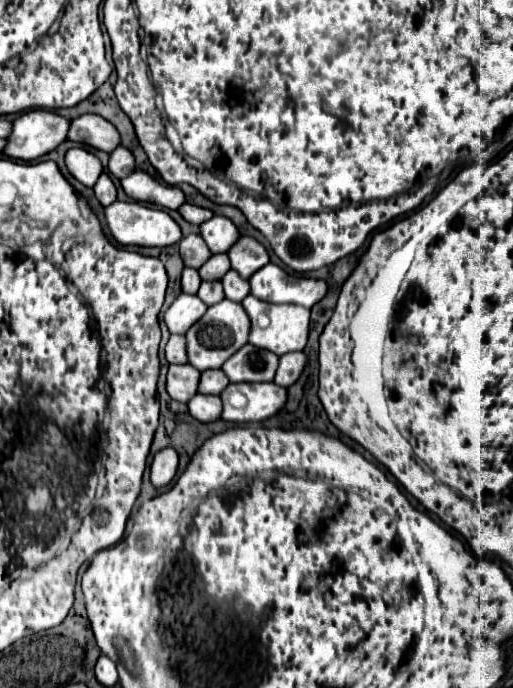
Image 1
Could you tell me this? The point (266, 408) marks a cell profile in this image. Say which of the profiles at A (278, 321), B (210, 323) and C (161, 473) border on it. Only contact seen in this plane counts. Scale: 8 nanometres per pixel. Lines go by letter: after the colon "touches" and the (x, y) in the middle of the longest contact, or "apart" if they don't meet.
A: apart
B: apart
C: apart

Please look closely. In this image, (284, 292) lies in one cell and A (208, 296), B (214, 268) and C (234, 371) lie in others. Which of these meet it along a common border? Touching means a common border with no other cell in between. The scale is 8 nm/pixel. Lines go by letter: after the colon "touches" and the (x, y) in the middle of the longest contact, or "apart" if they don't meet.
A: apart
B: apart
C: apart

